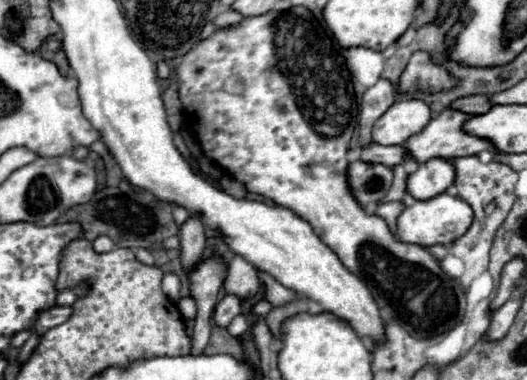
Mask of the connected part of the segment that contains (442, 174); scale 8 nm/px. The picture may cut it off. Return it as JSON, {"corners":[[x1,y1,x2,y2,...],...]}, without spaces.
{"corners":[[430,158,408,174,406,190,416,200,430,200,454,184,454,166,442,158]]}

